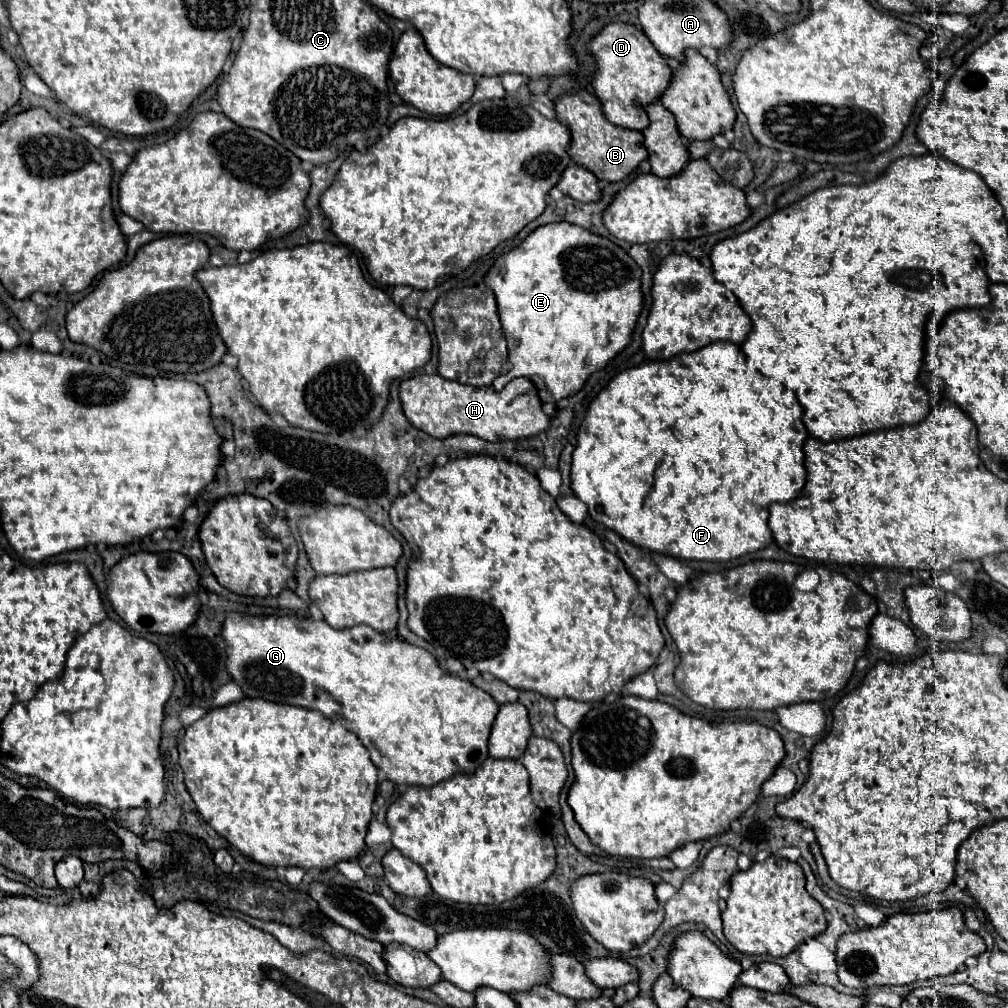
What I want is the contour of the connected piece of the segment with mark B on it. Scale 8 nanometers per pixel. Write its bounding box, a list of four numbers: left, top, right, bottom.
[554,90,648,182]

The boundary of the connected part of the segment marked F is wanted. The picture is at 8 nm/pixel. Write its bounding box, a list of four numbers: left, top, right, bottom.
[572,342,808,562]

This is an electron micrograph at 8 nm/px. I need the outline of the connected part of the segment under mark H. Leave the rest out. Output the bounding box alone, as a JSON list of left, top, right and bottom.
[398,374,550,442]

